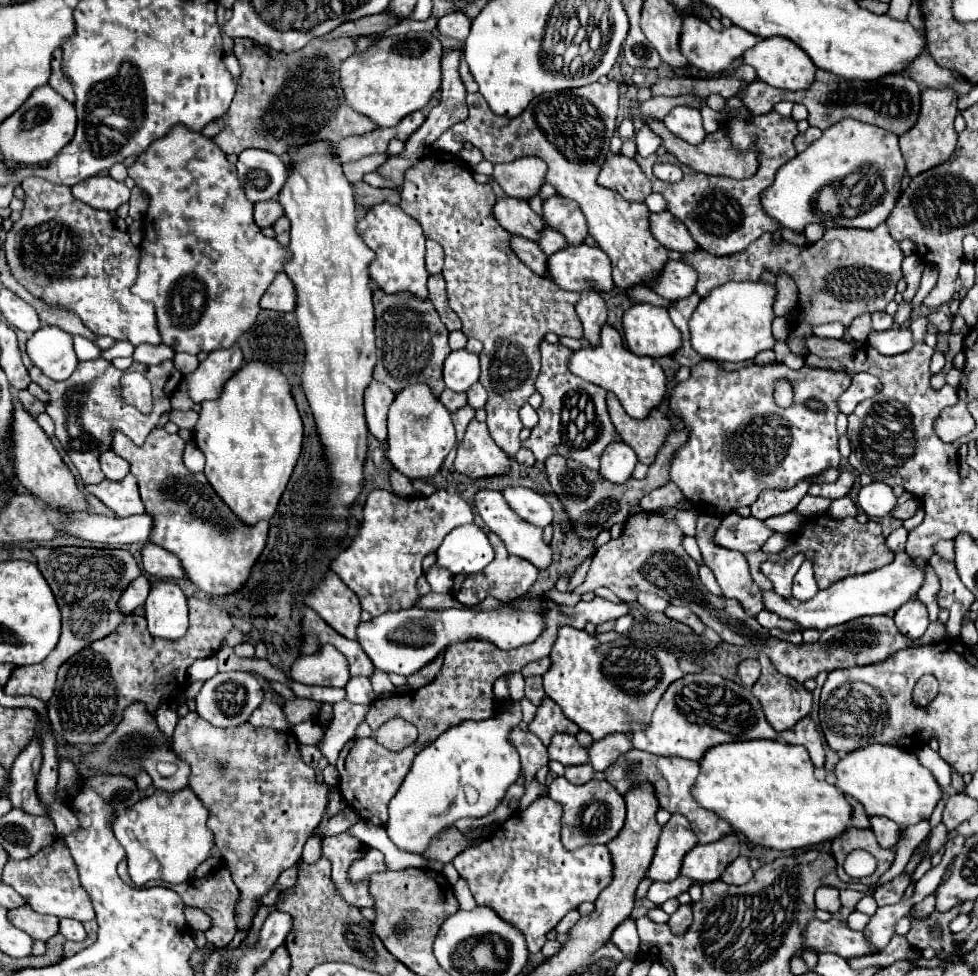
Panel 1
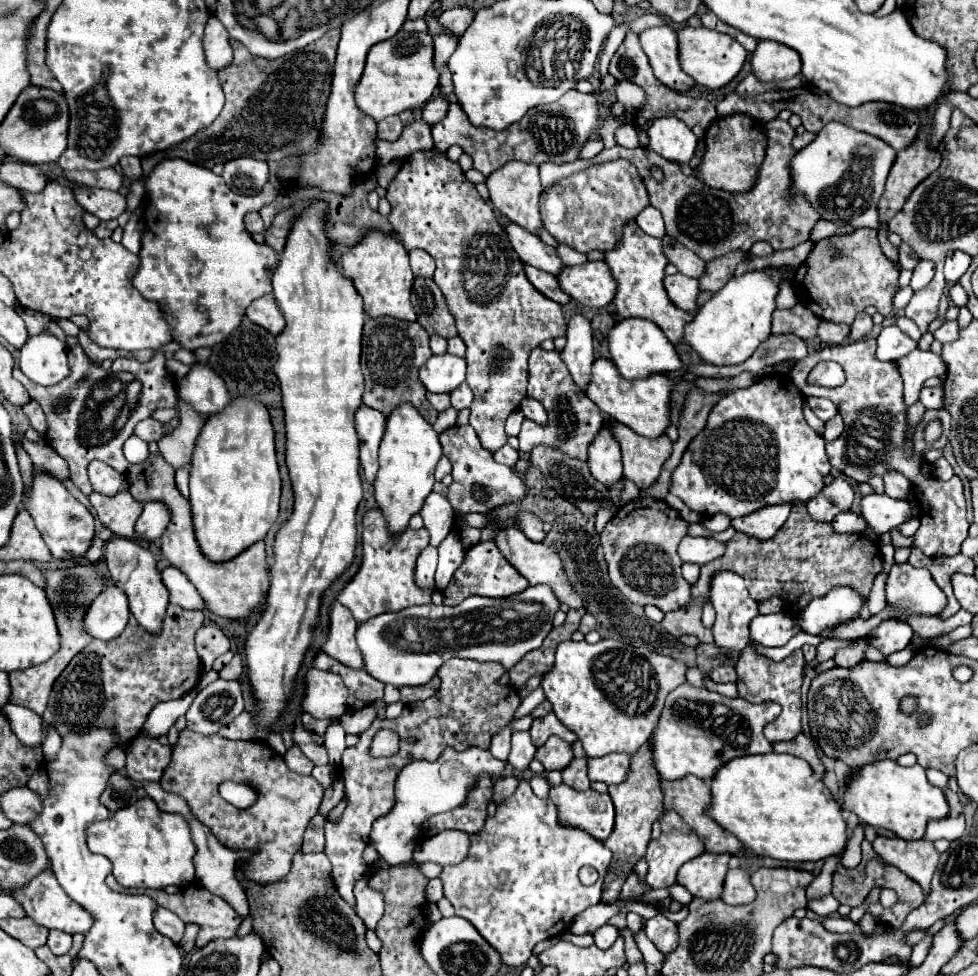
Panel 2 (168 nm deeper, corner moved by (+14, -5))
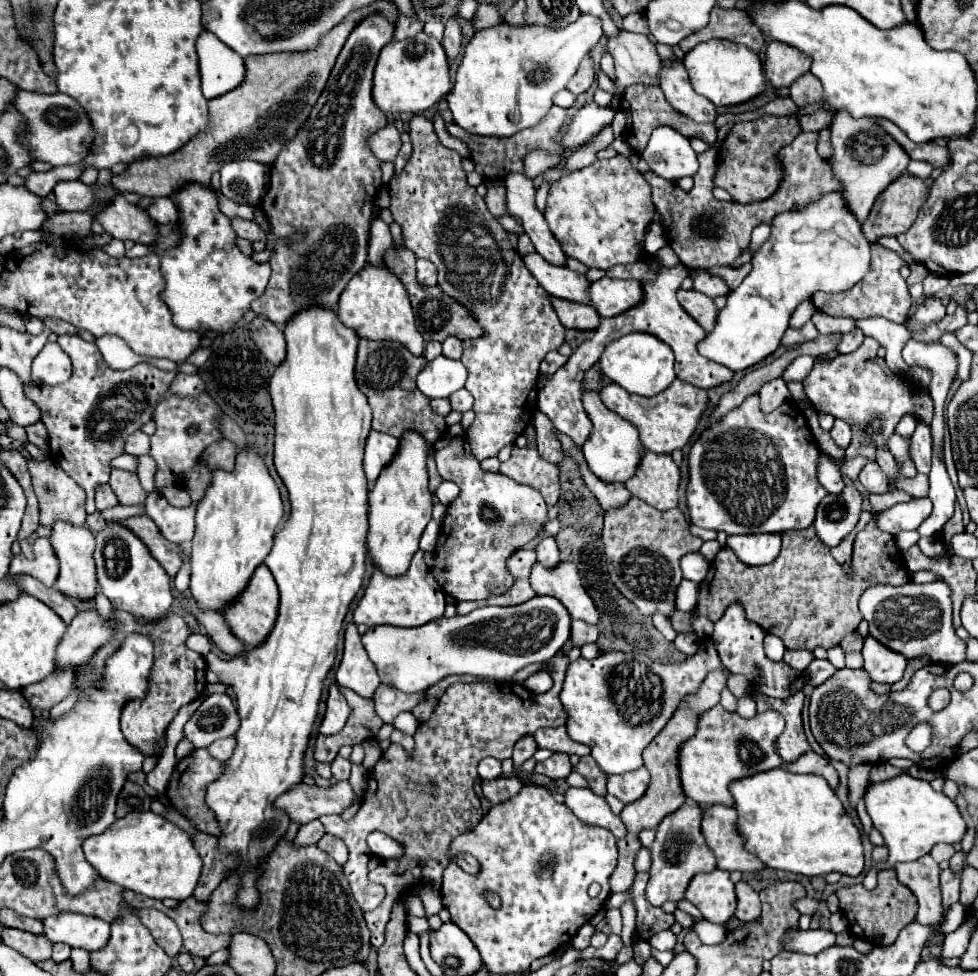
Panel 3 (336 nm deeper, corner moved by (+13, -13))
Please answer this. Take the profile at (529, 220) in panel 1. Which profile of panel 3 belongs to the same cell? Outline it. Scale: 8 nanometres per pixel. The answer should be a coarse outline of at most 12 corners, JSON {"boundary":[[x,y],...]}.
{"boundary":[[522,256],[538,284],[556,298],[588,304],[584,274],[538,256]]}

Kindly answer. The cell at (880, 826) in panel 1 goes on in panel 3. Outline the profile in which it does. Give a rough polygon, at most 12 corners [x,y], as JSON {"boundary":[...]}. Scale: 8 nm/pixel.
{"boundary":[[926,854],[896,864],[898,880],[918,898],[920,924],[942,920],[940,868]]}

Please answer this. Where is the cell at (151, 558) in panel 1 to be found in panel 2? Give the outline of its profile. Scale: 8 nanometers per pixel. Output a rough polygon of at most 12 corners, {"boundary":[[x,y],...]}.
{"boundary":[[165,568],[171,604],[205,610],[205,600],[181,570]]}

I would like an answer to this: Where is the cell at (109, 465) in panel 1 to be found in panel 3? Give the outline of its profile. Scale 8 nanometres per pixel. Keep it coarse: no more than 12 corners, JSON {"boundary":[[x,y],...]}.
{"boundary":[[110,484],[96,488],[96,508],[118,506]]}

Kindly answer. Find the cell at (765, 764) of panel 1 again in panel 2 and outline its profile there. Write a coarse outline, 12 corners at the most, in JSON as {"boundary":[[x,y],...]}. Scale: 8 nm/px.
{"boundary":[[801,758],[731,760],[709,816],[787,862],[845,852],[841,806]]}

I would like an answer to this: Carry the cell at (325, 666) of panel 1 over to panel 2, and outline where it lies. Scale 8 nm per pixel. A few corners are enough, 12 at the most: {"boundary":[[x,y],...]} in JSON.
{"boundary":[[313,668],[303,708],[341,718],[349,690],[341,676]]}

